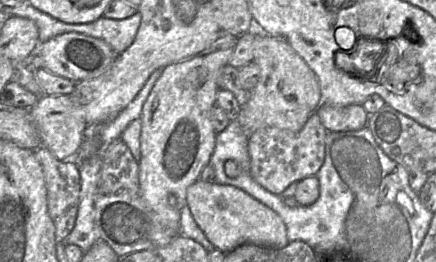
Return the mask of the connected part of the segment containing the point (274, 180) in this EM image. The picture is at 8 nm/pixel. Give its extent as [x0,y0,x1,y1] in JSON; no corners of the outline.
[248,112,327,195]

